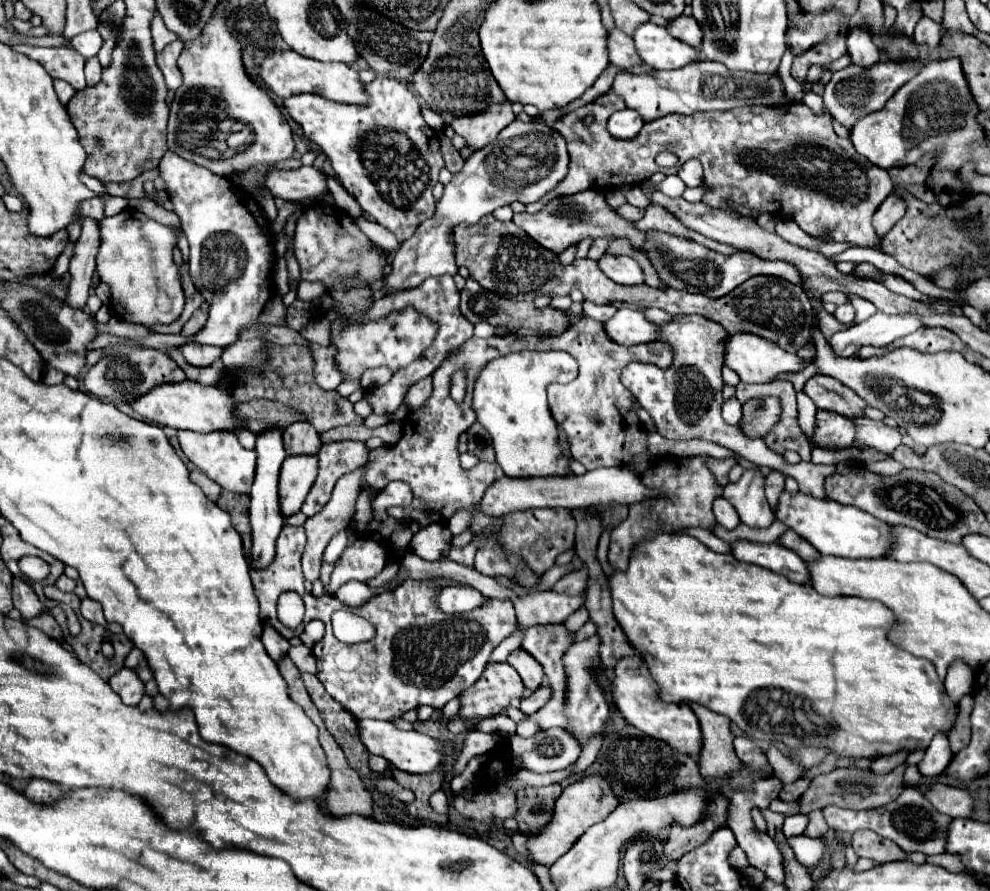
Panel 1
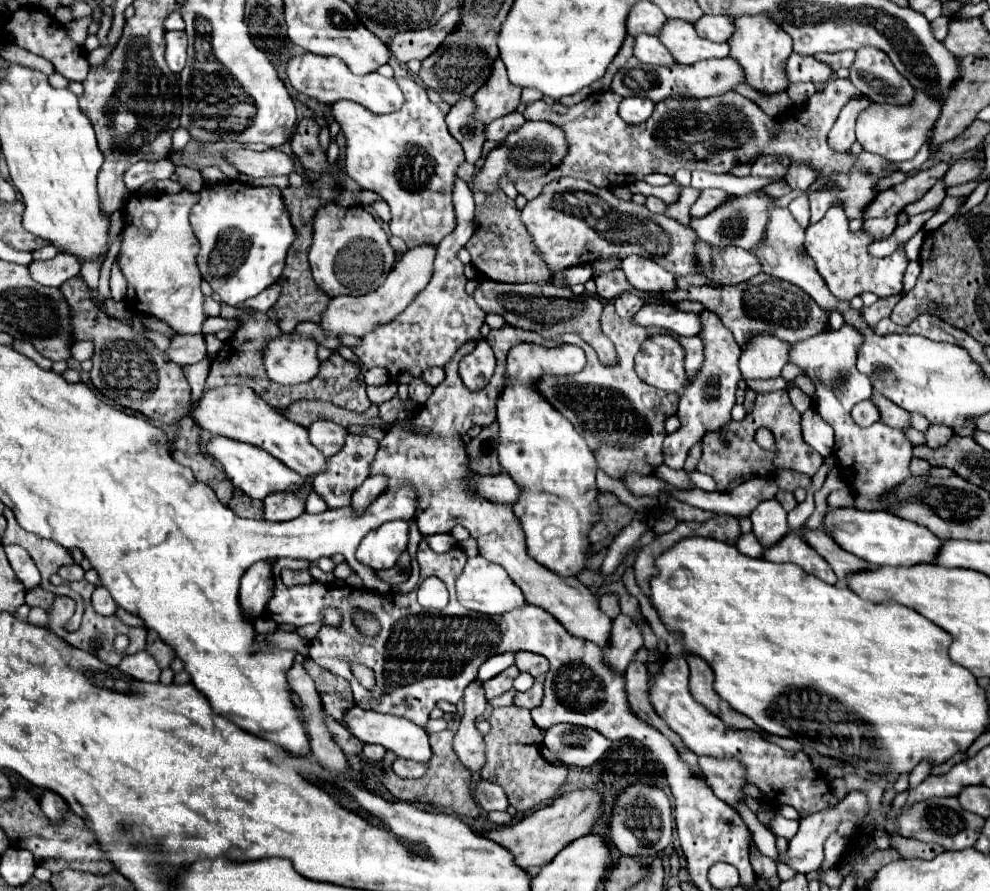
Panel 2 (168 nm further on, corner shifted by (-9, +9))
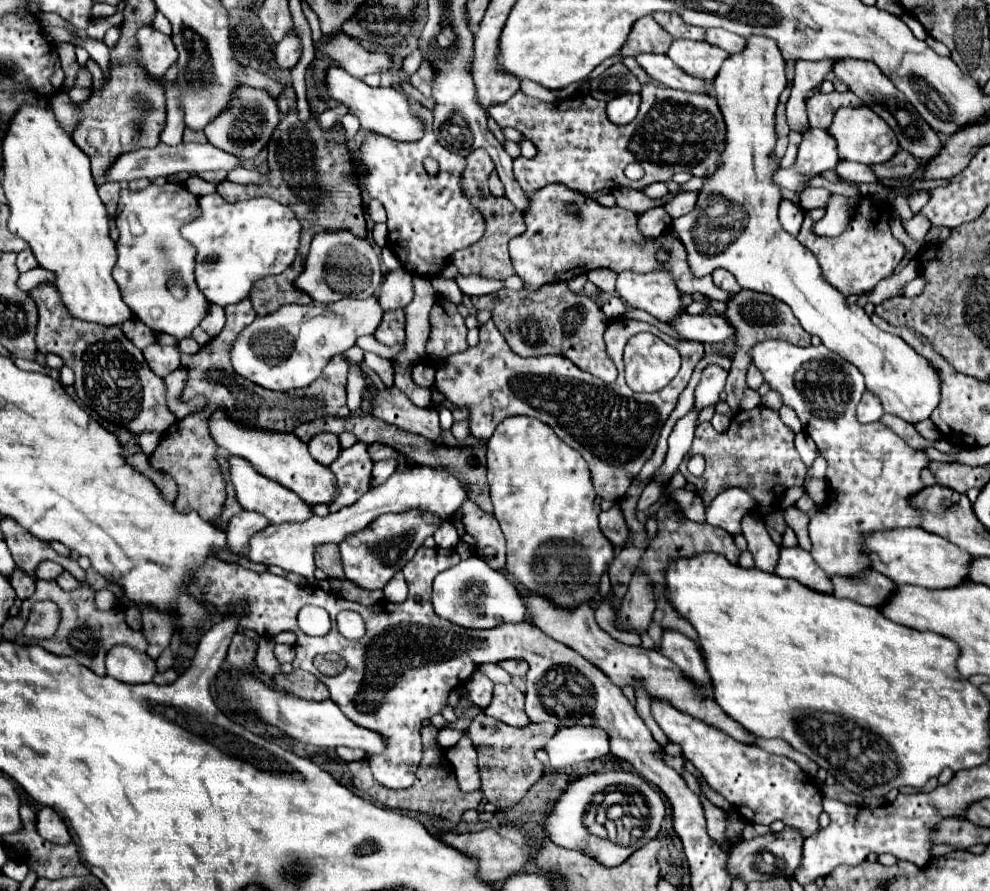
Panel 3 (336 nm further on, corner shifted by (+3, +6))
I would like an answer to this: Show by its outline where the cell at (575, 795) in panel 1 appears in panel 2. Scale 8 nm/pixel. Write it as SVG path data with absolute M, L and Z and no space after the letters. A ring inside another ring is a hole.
M575 790L559 796L553 804L535 810L517 824L489 830L483 836L507 848L513 854L513 862L519 868L529 870L549 864L567 844L589 834L593 822L599 818L599 808L601 808L601 796L595 790Z

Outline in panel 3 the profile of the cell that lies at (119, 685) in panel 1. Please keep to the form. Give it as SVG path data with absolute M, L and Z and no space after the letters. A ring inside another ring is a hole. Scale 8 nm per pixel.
M113 647L107 653L107 675L123 683L151 683L155 677L155 661L131 647Z

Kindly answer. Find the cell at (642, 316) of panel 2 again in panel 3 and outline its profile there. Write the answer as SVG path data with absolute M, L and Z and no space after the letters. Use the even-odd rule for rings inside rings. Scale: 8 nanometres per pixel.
M685 313L681 315L681 319L673 319L669 327L683 339L699 343L723 343L733 335L733 329L719 313L705 313L705 315Z

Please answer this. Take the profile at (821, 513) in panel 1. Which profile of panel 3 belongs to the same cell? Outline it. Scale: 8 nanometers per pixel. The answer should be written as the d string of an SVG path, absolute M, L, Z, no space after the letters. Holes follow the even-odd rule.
M921 527L873 531L873 535L863 537L863 551L869 557L871 569L887 575L891 581L927 589L945 589L953 587L953 583L961 583L961 579L967 579L967 565L971 559L967 551L961 551L947 539L927 533Z

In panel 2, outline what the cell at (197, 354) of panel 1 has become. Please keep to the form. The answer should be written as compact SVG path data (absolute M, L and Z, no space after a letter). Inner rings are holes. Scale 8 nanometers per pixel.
M201 334L197 336L175 336L169 344L169 348L165 350L167 358L175 364L187 366L187 364L195 364L199 360L203 360L207 356L205 352L205 340Z

